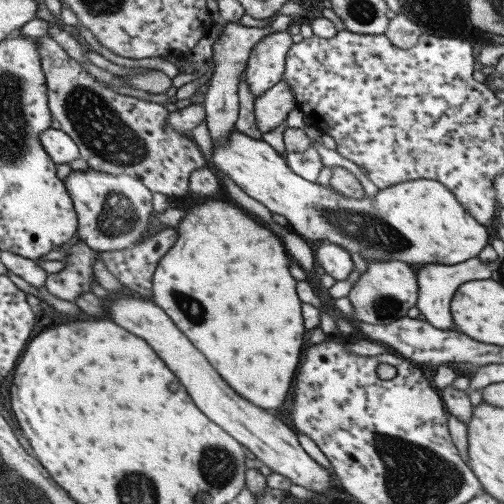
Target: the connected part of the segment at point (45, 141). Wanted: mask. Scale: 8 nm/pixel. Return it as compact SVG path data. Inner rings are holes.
M56 126L46 128L38 139L41 148L55 164L65 164L80 158L77 145Z

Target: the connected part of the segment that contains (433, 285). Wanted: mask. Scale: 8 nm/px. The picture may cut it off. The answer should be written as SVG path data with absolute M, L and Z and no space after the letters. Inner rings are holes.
M471 258L471 260L465 260L461 264L451 264L451 266L445 266L445 264L422 264L417 266L414 271L415 276L417 276L415 308L433 328L454 330L451 322L451 311L449 311L449 300L451 300L455 288L459 284L467 282L467 280L485 280L485 278L489 278L493 270L500 268L500 263L499 259L483 263L478 258Z

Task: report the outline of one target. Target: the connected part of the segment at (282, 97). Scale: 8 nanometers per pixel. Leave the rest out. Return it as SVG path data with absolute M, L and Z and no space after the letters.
M279 81L253 102L256 126L261 133L273 130L295 107L294 94L285 81Z

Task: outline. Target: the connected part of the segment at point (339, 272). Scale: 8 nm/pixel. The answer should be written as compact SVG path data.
M315 242L313 245L314 259L324 273L336 280L343 280L353 268L349 253L333 243Z

